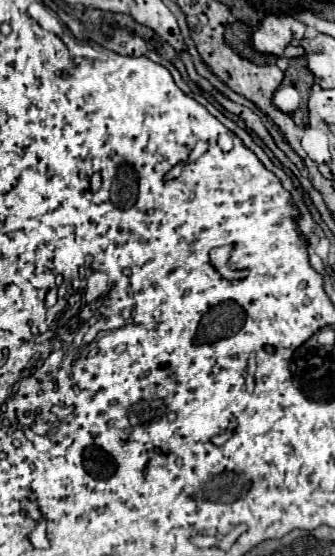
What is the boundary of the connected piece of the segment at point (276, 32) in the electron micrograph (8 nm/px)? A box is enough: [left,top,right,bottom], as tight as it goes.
[253,16,305,56]

